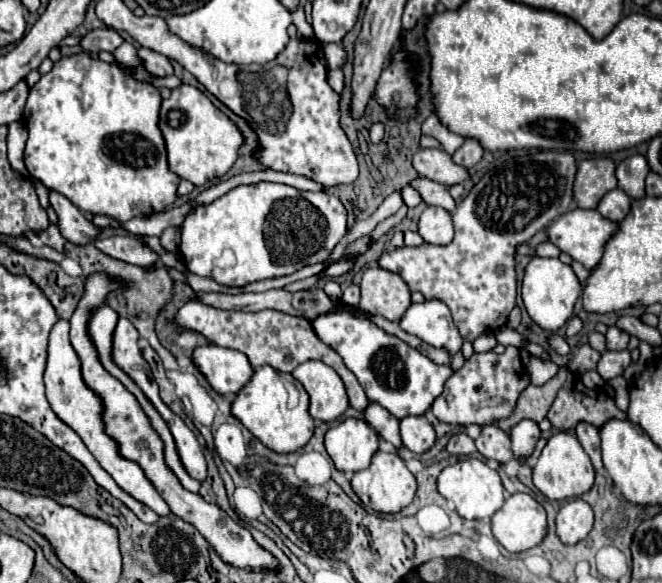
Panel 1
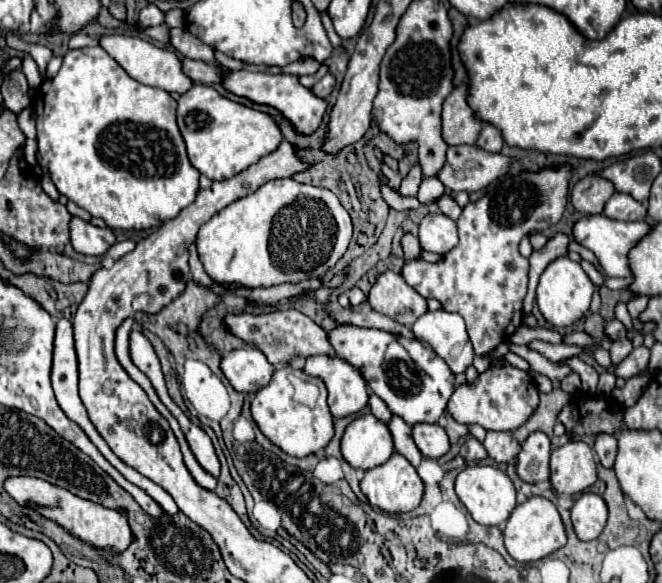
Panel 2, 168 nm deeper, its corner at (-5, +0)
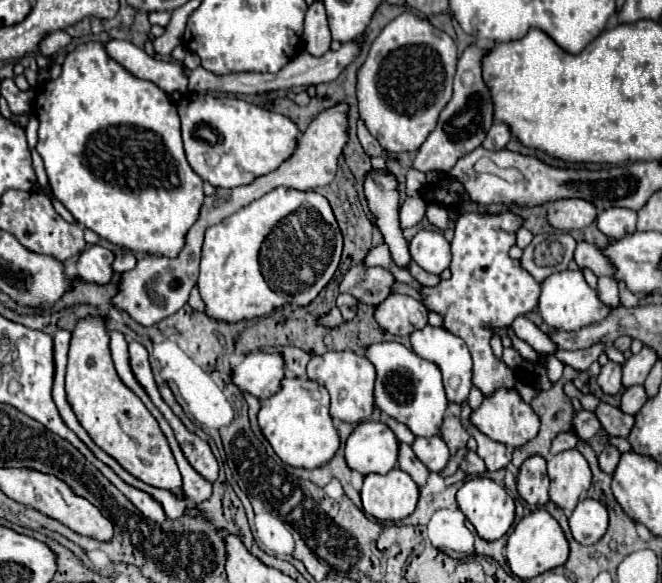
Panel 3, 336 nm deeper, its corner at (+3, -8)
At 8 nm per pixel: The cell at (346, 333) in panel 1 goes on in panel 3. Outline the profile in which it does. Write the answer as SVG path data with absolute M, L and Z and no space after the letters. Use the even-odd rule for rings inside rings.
M378 342L364 348L364 356L376 368L374 402L394 420L408 426L414 436L436 436L448 406L448 398L442 386L442 374L436 364L420 358L410 348L398 342Z

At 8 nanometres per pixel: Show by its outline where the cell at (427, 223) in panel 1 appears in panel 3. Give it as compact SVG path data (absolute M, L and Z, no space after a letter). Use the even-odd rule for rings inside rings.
M420 230L410 240L412 260L432 274L450 266L450 242L438 230Z

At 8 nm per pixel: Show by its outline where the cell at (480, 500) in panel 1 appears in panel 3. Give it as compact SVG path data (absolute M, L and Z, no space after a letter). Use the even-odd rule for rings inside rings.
M486 476L468 478L460 486L460 490L456 492L456 502L458 502L458 508L462 510L462 514L476 528L478 536L484 538L484 540L502 538L510 530L510 526L514 522L514 500L512 500L512 496L504 490L504 486L496 484L494 480L490 480Z

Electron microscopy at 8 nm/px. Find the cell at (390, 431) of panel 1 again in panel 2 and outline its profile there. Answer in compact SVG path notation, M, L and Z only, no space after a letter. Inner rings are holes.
M394 416L390 422L390 432L394 436L394 448L398 454L402 454L412 466L418 466L422 462L422 452L416 448L412 440L412 426L406 424L402 418Z

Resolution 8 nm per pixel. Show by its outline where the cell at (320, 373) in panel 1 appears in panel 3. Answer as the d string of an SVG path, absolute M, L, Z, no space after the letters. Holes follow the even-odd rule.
M352 350L344 352L326 352L322 356L312 356L308 362L308 378L322 384L330 394L330 416L338 418L342 422L362 422L368 420L374 408L374 378L376 370L366 360L366 356L360 356Z

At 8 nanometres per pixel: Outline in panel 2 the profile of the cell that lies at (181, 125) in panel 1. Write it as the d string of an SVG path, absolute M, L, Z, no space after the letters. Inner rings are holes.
M194 84L186 94L180 96L178 126L192 166L210 180L228 180L240 174L248 166L256 164L262 156L274 152L284 140L280 126L270 114L228 100L206 84Z

